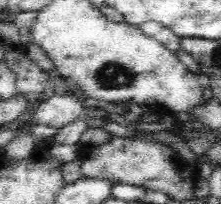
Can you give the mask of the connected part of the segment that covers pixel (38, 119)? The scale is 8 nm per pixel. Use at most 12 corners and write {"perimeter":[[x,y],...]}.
{"perimeter":[[54,95],[31,108],[35,123],[66,127],[86,112],[76,95]]}

